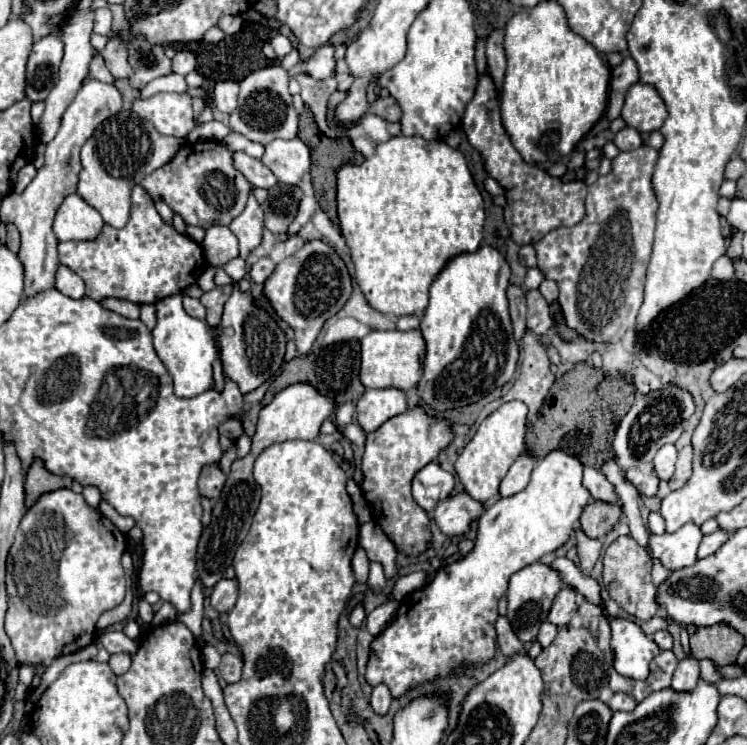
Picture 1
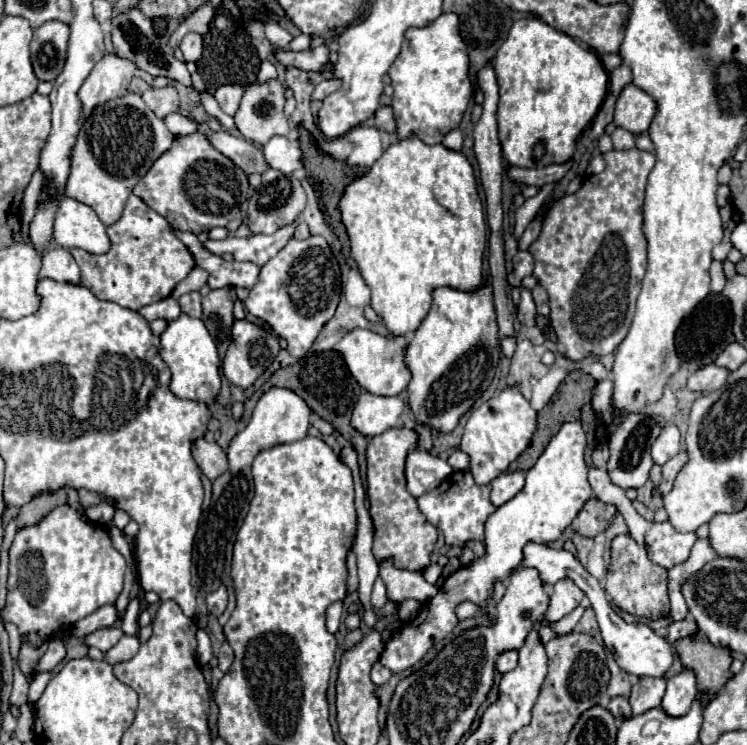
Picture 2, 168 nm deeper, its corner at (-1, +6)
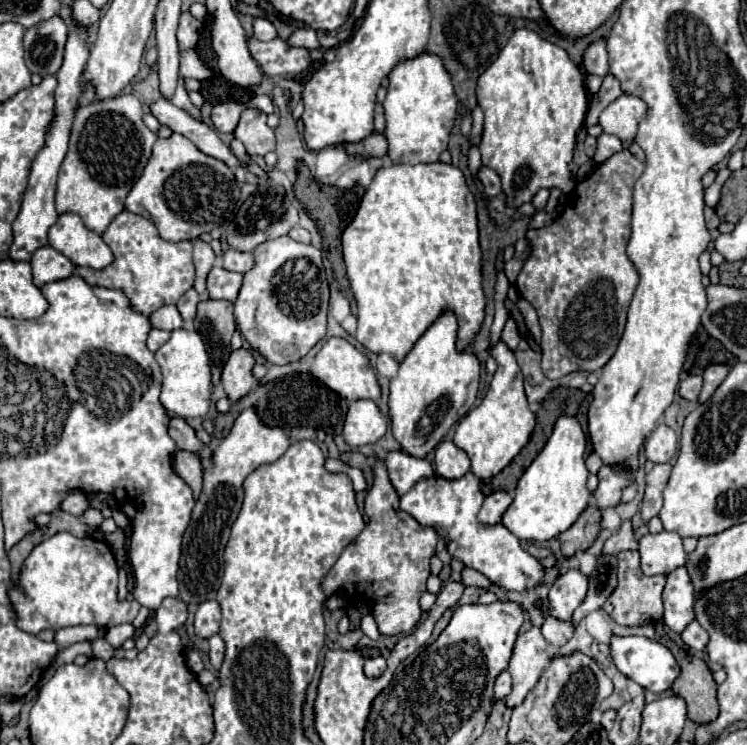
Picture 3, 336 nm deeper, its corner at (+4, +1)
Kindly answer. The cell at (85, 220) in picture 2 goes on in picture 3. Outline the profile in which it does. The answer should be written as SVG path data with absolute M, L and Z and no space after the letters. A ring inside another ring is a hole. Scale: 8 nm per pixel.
M63 213L49 229L49 245L63 253L75 267L105 269L113 261L111 249L99 233L87 229L79 215Z

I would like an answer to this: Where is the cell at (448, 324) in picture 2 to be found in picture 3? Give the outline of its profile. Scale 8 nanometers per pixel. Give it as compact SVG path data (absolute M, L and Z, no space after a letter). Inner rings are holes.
M443 313L415 343L415 347L409 351L409 355L399 365L399 373L395 379L391 379L389 387L389 419L391 419L391 431L393 437L401 443L401 449L413 457L425 457L431 453L443 437L449 433L451 425L457 423L475 403L477 389L479 389L479 361L469 351L459 353L455 349L457 339L457 319L453 313Z

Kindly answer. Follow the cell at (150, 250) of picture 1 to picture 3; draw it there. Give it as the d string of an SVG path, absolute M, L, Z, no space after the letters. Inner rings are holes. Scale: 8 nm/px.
M129 211L119 213L111 225L103 233L103 241L111 247L115 261L97 271L89 267L77 267L75 275L83 277L89 285L99 285L107 289L121 289L129 301L131 307L143 315L151 315L163 305L177 303L179 297L193 287L195 279L195 267L191 261L193 243L191 241L179 241L169 243L159 237L159 231L155 229L153 221L133 215Z

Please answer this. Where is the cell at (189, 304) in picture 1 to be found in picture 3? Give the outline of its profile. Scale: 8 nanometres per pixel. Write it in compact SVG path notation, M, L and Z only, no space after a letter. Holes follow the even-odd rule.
M189 289L177 303L177 309L181 313L181 317L185 319L185 325L191 325L197 313L197 303L199 303L199 295L195 289Z

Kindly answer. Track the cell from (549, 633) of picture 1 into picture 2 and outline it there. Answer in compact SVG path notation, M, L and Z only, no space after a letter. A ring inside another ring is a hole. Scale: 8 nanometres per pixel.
M576 608L576 610L572 610L570 614L566 614L564 618L560 618L560 620L556 620L556 622L548 622L548 620L542 620L542 624L546 624L546 626L550 626L556 634L570 634L572 630L574 630L574 626L578 624L578 620L580 620L580 616L582 616L582 612L584 612L584 608Z

